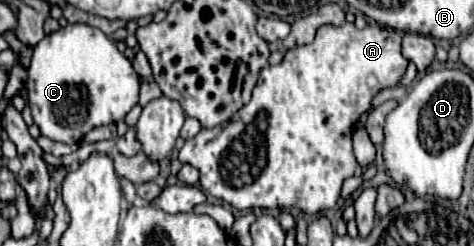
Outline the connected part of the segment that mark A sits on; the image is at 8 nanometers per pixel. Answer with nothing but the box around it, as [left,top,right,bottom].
[180,24,408,214]

